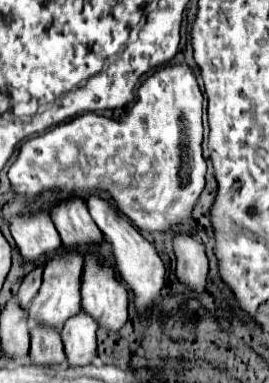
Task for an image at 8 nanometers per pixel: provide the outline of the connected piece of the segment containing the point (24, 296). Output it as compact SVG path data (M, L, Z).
M38 266L36 270L32 270L32 272L24 278L24 282L22 282L20 290L18 290L18 304L20 304L24 310L28 310L30 300L38 294L40 284L42 284L42 268Z

